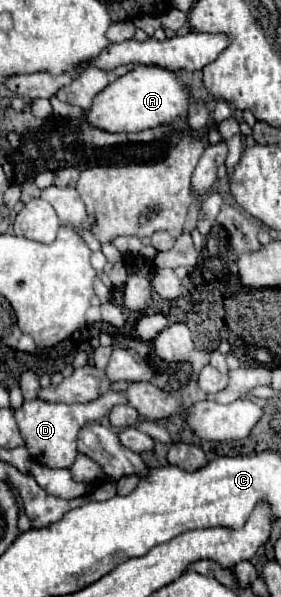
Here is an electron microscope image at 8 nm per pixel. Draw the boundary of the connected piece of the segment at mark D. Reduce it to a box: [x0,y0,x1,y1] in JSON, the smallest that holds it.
[16,391,126,469]

